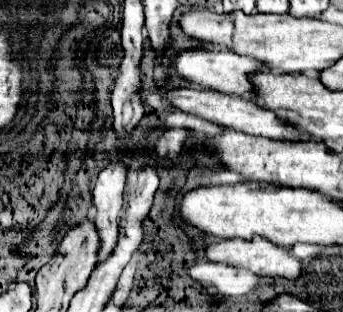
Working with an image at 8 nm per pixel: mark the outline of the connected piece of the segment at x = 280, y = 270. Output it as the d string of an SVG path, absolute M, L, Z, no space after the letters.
M240 238L210 242L204 248L204 256L210 262L250 270L256 276L282 276L290 280L300 276L300 260L264 238L254 238L250 242Z

